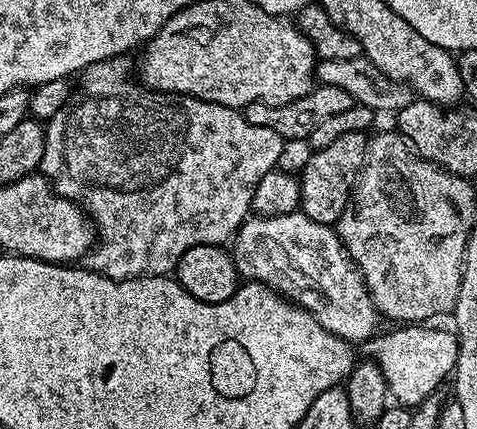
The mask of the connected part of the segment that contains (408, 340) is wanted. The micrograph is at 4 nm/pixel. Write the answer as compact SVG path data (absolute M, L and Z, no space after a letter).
M402 324L391 334L379 333L369 343L369 357L377 362L384 372L391 395L399 403L411 408L419 404L439 389L442 381L449 379L458 362L458 339L449 329L437 330L434 324Z

